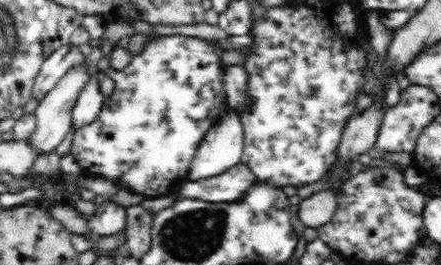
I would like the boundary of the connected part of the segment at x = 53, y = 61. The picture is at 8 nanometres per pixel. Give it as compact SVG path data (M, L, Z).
M70 43L61 45L41 64L39 73L34 79L33 97L41 101L65 73L71 71L84 60L85 57L79 50L79 46Z

